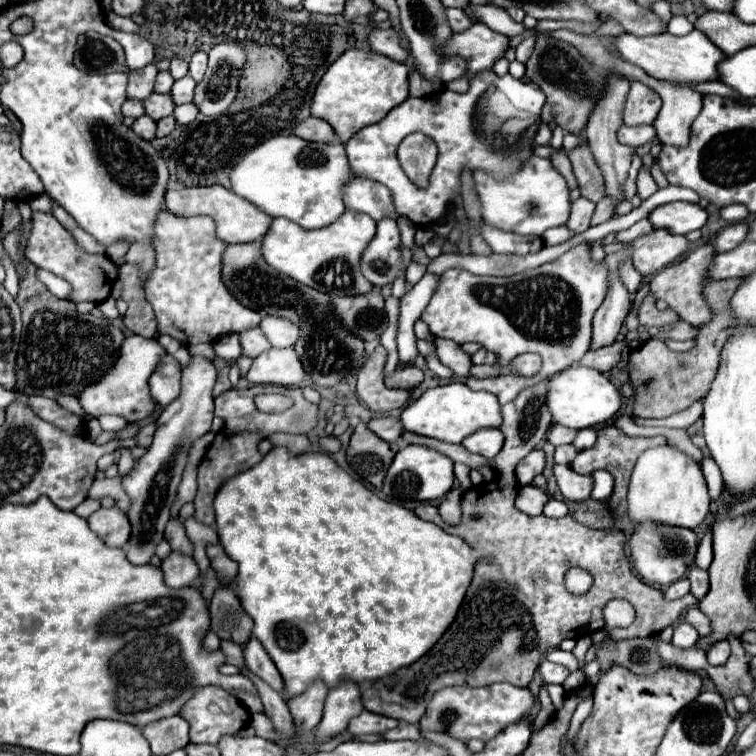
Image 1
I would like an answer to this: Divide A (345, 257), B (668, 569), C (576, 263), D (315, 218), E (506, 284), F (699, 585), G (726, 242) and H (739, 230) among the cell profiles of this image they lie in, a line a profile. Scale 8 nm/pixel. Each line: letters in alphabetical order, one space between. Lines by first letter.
A
B
C E
D
F
G H

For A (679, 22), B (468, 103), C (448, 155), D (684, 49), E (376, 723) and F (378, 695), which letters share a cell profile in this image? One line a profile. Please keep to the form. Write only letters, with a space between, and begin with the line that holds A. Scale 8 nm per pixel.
A
B C
D
E
F

